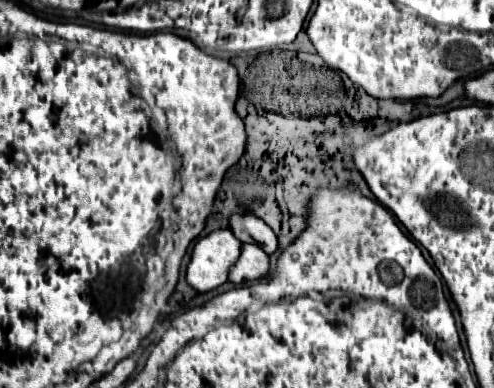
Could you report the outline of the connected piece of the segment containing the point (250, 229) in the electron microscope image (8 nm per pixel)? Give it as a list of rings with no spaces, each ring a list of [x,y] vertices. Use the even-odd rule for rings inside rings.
[[[231,214],[229,216],[229,228],[241,242],[257,244],[267,254],[273,254],[277,250],[277,236],[275,232],[255,214]]]

